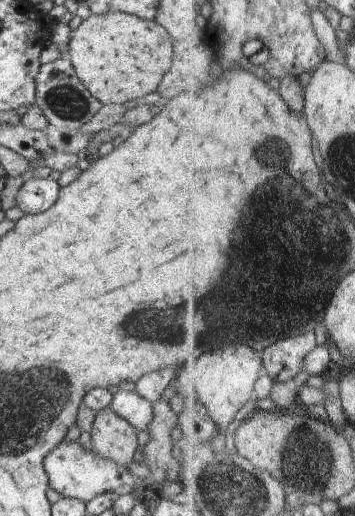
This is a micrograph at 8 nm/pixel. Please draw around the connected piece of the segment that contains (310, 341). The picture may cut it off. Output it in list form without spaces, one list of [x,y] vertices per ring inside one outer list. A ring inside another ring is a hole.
[[[314,331],[273,343],[262,352],[267,375],[274,383],[296,383],[296,377],[306,371],[308,356],[318,346]]]

